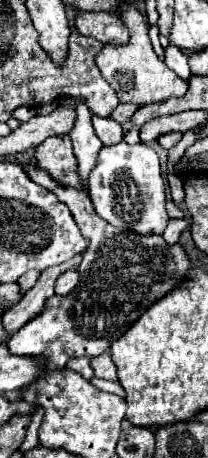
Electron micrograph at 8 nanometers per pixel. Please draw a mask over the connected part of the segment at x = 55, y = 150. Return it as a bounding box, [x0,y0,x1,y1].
[35,136,85,190]

